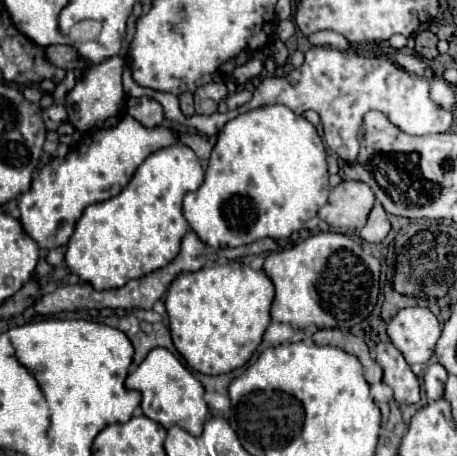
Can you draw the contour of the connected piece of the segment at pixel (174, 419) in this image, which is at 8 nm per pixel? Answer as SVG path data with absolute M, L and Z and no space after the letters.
M167 348L151 350L151 354L147 354L147 358L135 368L135 372L127 376L125 388L141 392L143 414L159 422L163 428L179 426L191 436L199 436L203 432L203 424L209 412L203 400L203 386Z

